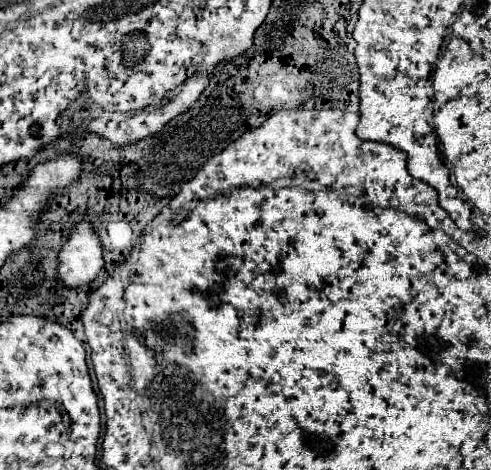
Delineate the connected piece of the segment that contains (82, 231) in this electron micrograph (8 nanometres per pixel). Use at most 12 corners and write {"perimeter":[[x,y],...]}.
{"perimeter":[[89,219],[73,225],[57,255],[57,281],[77,289],[103,269]]}

